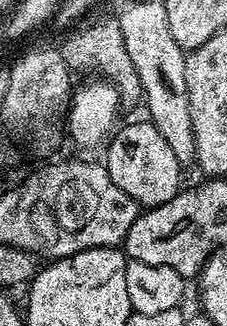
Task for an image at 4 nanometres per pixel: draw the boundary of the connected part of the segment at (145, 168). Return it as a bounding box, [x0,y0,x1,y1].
[105,121,181,209]

